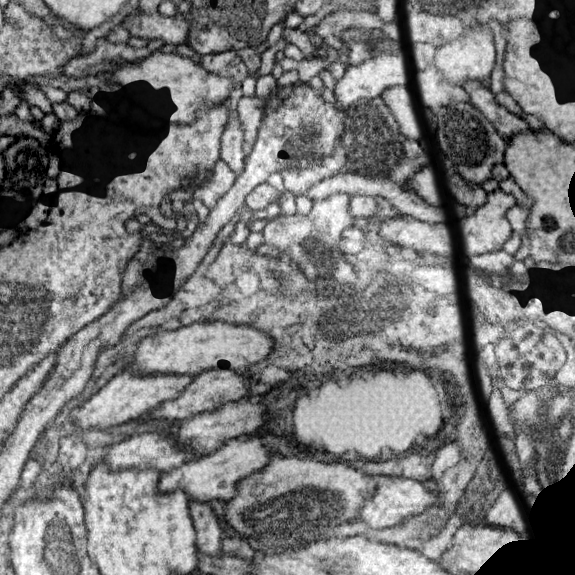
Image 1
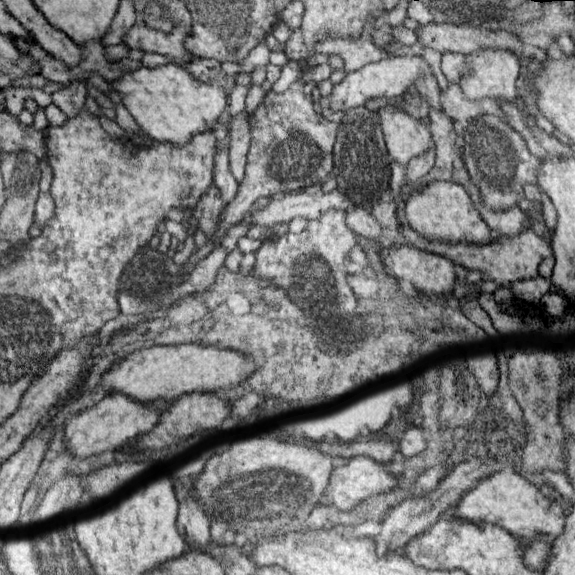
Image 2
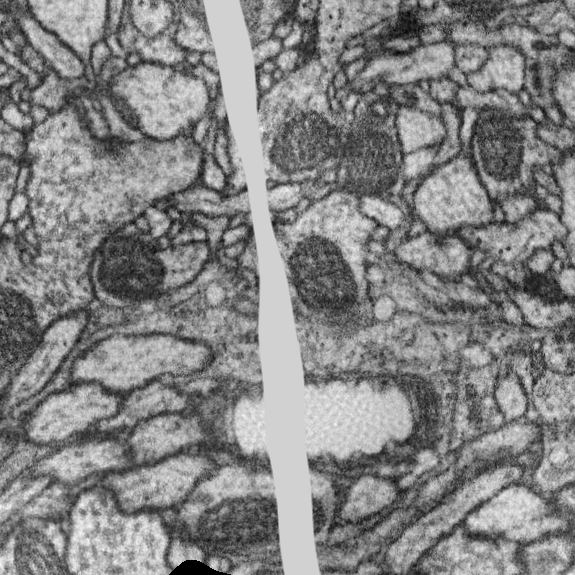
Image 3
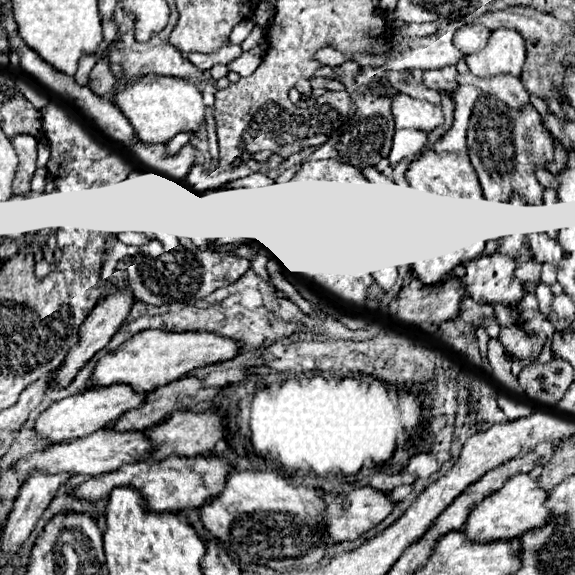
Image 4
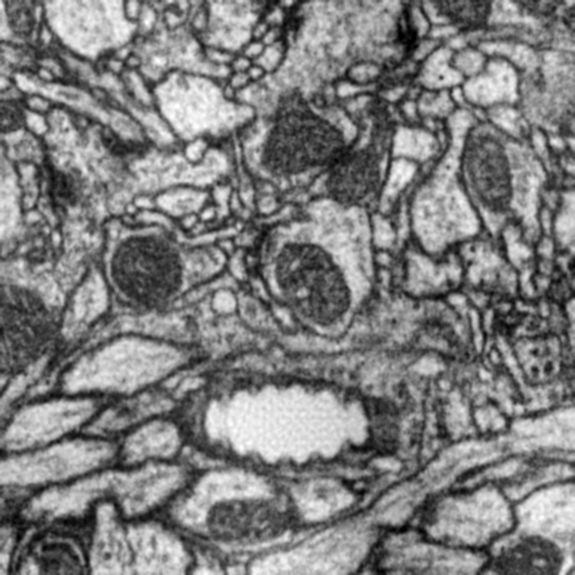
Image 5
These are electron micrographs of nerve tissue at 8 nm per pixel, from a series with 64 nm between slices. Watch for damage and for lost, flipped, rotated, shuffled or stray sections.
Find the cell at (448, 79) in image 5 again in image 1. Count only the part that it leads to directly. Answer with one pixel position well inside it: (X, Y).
(366, 81)

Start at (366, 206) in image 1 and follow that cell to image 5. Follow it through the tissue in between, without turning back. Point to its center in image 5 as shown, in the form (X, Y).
(385, 236)

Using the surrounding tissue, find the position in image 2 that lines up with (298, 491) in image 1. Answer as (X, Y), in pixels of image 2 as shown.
(275, 470)

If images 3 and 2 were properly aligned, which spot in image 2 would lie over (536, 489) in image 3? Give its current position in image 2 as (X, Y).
(520, 478)

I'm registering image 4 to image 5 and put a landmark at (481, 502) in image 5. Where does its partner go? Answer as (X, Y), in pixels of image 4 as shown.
(505, 494)

